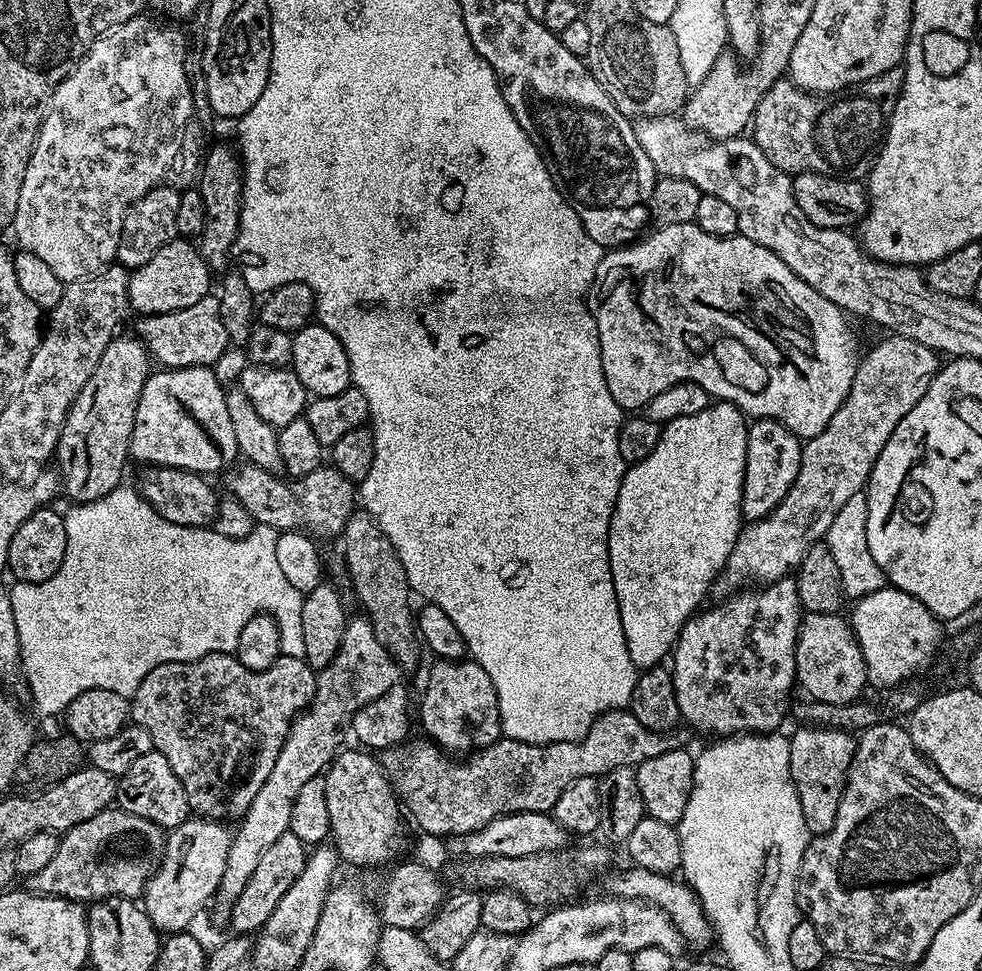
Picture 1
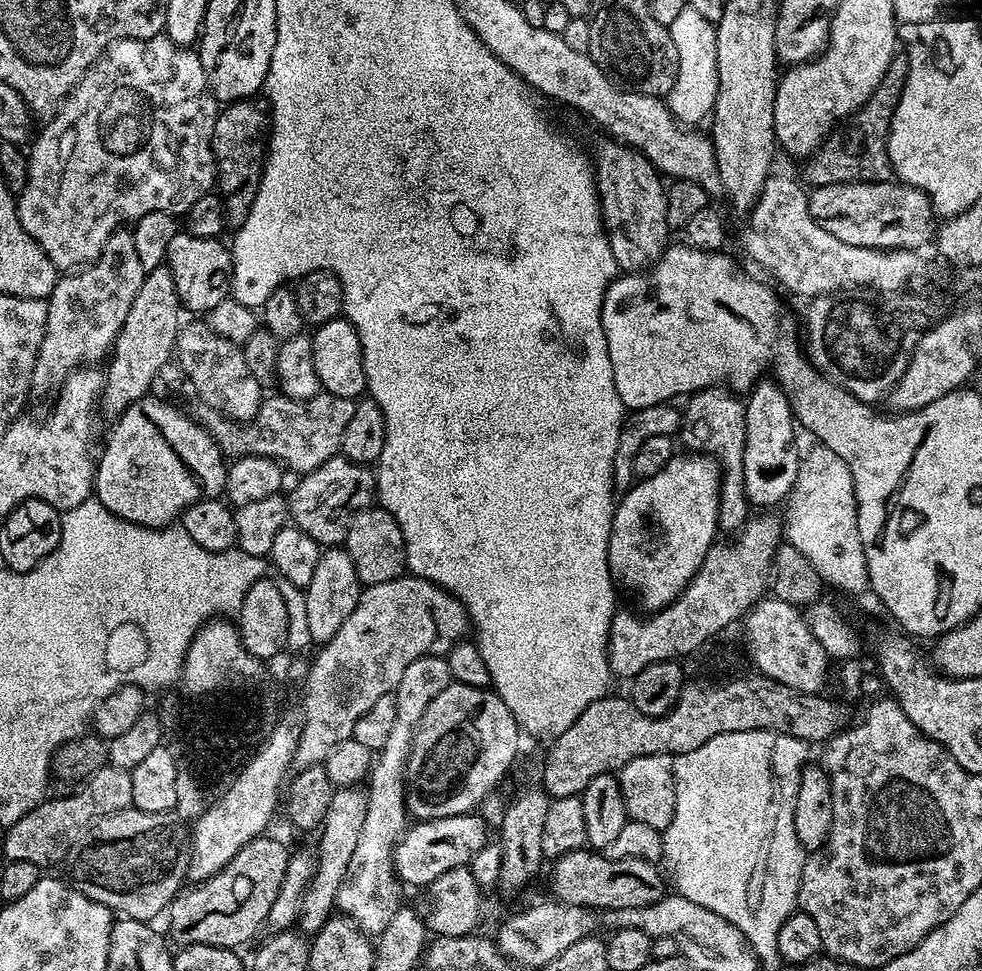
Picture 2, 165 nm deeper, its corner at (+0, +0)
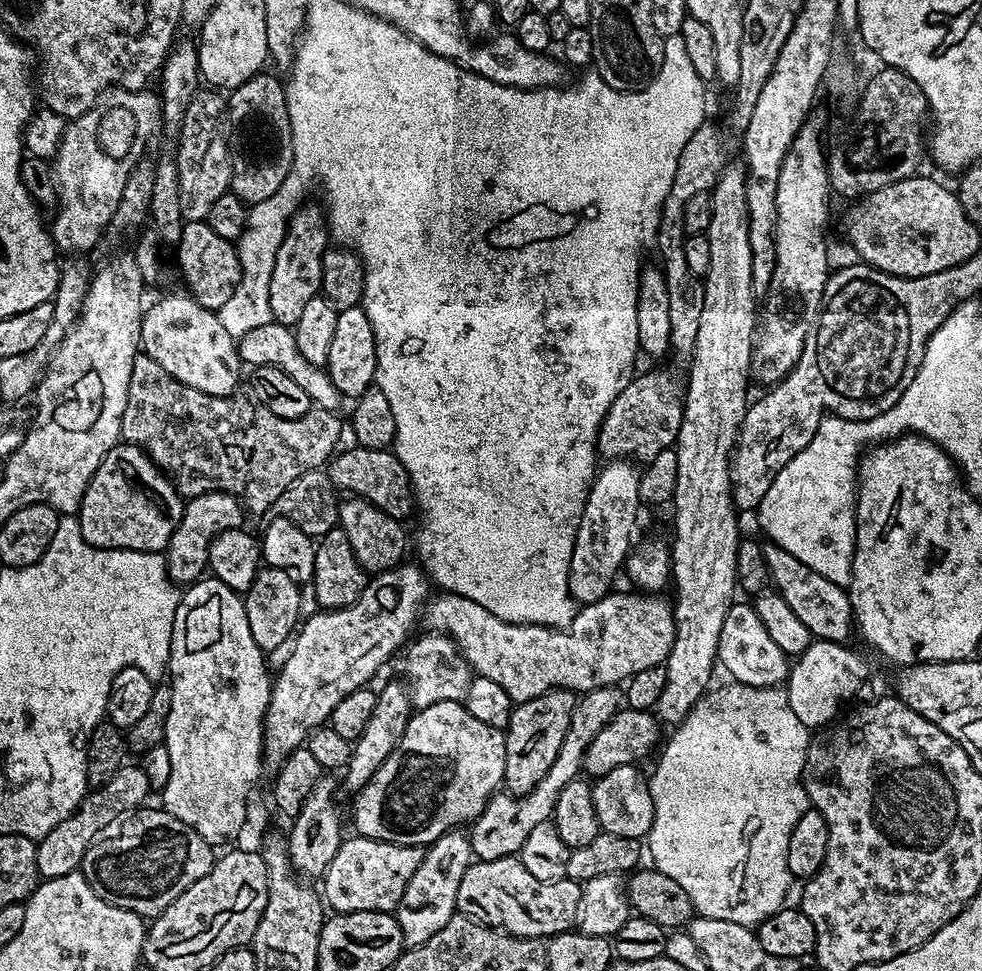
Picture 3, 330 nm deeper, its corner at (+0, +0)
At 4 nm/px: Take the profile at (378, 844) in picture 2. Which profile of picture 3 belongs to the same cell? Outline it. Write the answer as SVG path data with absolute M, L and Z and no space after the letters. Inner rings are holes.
M433 631L424 635L428 636L417 635L403 653L404 672L408 675L406 687L412 699L413 709L428 708L438 702L463 701L474 675L472 667L449 636Z

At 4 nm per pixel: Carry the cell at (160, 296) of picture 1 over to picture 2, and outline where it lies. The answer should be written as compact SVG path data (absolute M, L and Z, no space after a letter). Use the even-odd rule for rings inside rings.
M183 230L170 238L166 265L174 278L181 305L192 312L207 314L230 296L232 290L232 253L223 239L194 238Z

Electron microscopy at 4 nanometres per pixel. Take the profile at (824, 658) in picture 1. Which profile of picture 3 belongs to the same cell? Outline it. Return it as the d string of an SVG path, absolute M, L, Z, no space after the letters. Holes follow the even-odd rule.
M733 602L726 618L722 622L722 634L718 634L718 650L716 659L719 667L729 672L731 679L738 684L754 686L755 688L775 688L787 681L790 671L790 658L770 638L762 618L756 613L751 603Z

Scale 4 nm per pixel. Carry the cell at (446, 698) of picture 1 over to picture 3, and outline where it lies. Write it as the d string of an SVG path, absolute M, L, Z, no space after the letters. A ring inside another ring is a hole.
M458 700L454 702L438 702L437 704L431 704L428 708L421 708L408 719L406 730L402 734L398 746L394 746L390 758L386 758L382 762L382 766L378 766L374 776L366 782L366 786L362 786L362 790L355 793L353 800L356 801L352 804L352 820L356 823L355 831L371 840L381 840L391 844L414 844L417 846L433 844L440 836L444 836L452 829L462 826L460 824L464 822L466 824L478 819L492 793L503 785L505 770L506 742L504 741L504 732L501 729L486 726L486 722L478 722L478 718L474 718L474 714L470 714L470 710L466 710L463 703Z

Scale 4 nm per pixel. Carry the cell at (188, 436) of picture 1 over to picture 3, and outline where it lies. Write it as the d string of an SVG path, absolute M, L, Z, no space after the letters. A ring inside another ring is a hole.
M121 442L106 454L86 486L78 519L87 544L163 553L183 516L185 497L139 444Z

